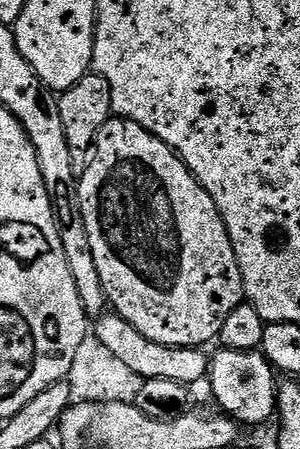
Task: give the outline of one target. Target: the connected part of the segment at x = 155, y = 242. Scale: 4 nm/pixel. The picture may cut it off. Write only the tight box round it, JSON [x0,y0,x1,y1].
[77,116,245,347]

